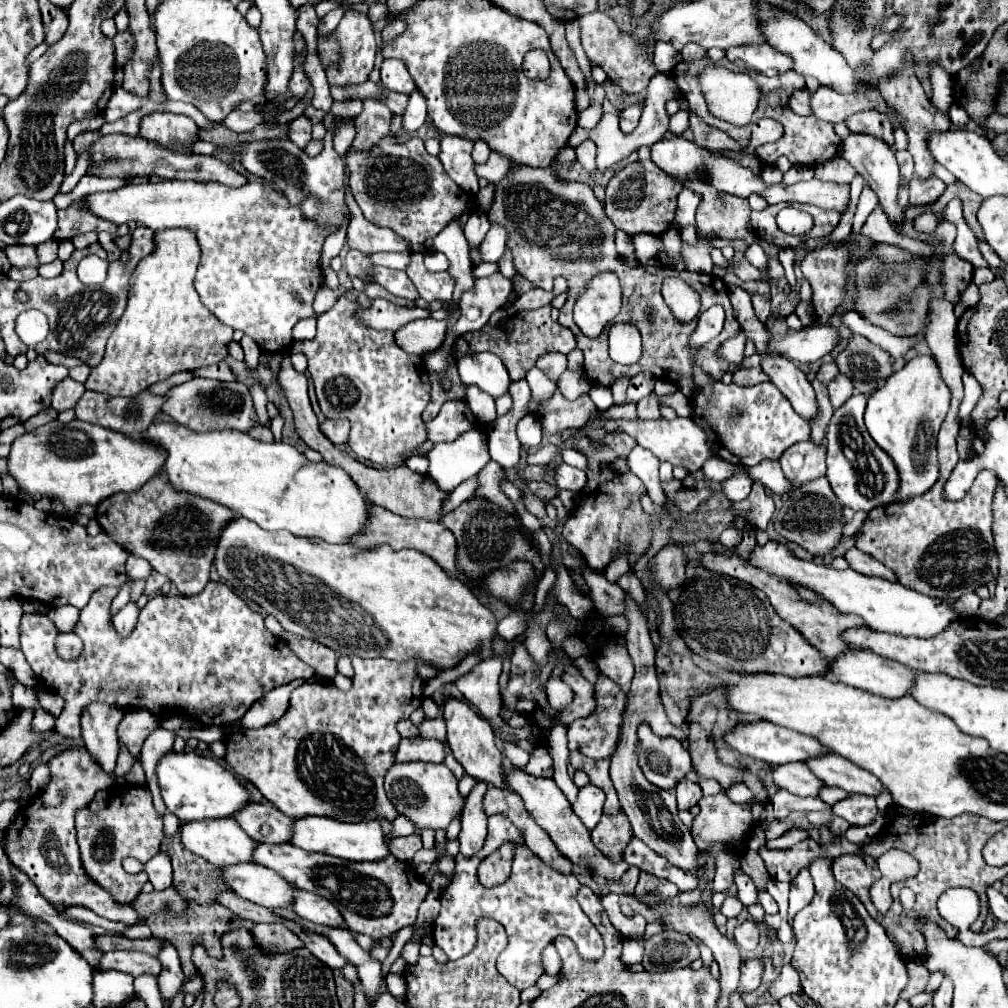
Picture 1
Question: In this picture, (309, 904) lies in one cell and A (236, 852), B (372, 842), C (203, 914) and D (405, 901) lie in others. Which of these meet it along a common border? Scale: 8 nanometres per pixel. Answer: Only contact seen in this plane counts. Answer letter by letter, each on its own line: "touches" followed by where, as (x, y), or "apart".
A: apart
B: apart
C: apart
D: touches (323, 897)

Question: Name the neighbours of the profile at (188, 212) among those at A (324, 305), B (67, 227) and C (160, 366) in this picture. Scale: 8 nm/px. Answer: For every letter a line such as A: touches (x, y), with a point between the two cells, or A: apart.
A: touches (313, 302)
B: touches (95, 215)
C: touches (196, 272)

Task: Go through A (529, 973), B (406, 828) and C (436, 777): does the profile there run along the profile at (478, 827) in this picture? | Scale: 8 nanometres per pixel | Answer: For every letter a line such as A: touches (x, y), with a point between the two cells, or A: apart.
A: touches (483, 843)
B: apart
C: touches (463, 808)

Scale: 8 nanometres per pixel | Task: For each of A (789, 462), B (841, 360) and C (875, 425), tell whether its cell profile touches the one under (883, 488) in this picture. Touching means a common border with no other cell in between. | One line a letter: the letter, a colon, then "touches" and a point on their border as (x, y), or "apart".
A: touches (825, 458)
B: touches (861, 392)
C: touches (881, 447)

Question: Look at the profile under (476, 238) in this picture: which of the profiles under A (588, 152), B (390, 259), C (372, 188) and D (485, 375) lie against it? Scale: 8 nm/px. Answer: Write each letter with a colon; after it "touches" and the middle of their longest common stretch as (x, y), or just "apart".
A: apart
B: apart
C: touches (467, 219)
D: apart

